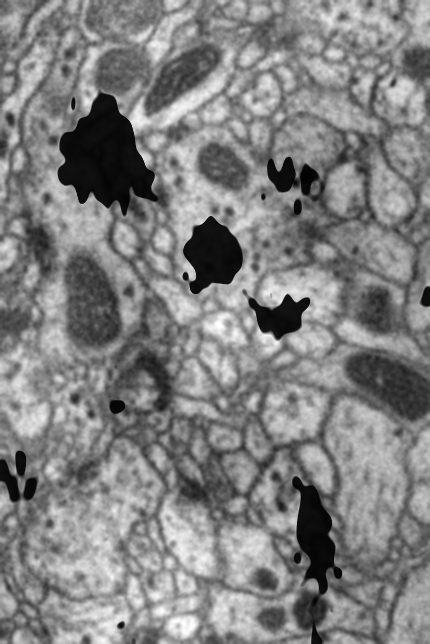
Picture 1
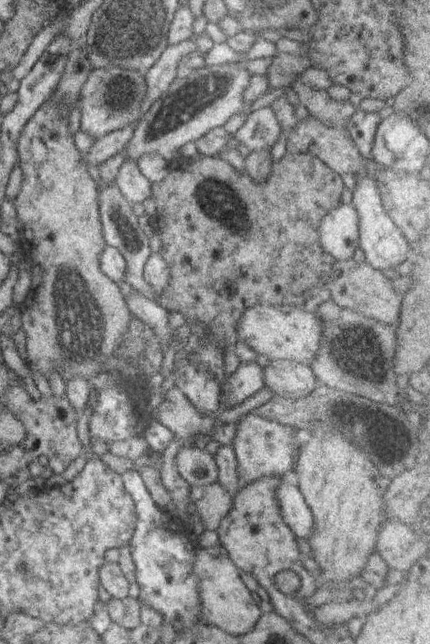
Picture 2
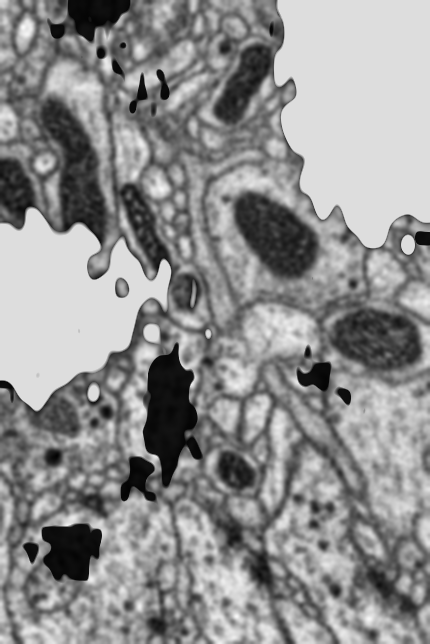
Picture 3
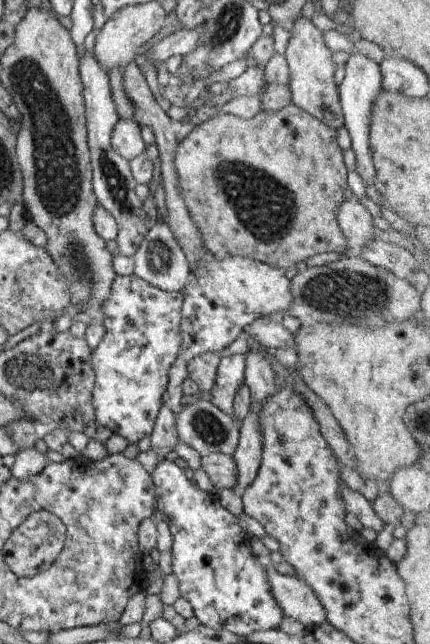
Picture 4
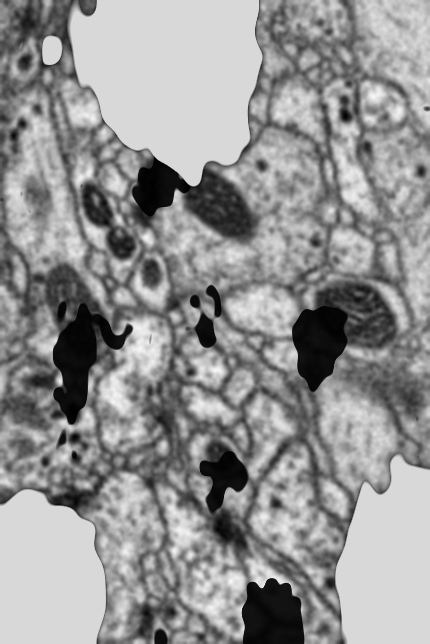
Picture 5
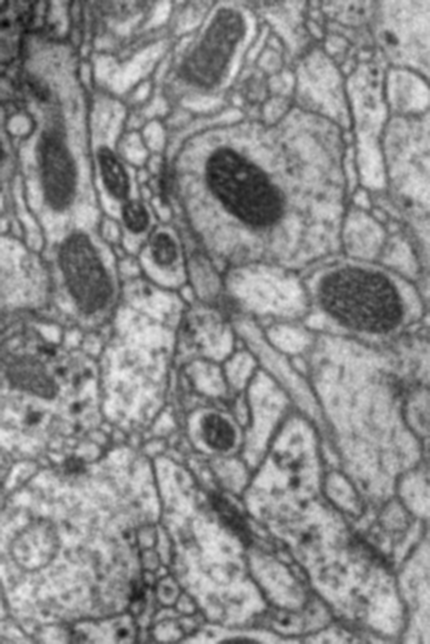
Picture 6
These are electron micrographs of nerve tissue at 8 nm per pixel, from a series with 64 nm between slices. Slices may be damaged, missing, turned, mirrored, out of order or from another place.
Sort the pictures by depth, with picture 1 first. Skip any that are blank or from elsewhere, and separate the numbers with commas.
1, 2, 5, 6, 3, 4

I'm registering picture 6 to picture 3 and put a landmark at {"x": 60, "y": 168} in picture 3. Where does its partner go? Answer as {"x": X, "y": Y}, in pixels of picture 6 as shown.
{"x": 34, "y": 130}

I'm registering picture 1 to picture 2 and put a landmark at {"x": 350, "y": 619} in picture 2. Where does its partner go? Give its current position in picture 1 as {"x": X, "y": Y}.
{"x": 385, "y": 576}

